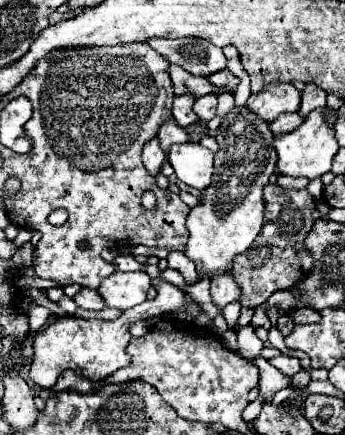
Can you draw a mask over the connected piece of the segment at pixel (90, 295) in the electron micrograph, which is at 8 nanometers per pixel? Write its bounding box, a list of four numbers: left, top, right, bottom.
[75,289,105,311]

